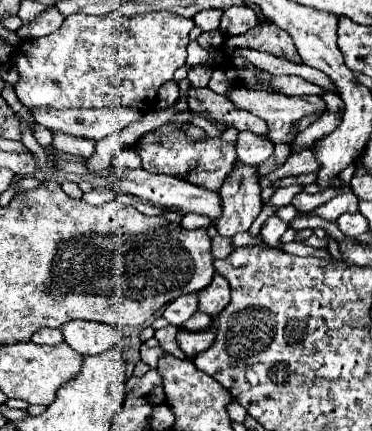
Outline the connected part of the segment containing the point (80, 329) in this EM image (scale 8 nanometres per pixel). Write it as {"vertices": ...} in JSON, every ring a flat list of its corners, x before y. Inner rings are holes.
{"vertices":[[70,321,62,325,66,343,80,355,100,355,120,343,120,329,96,321]]}

